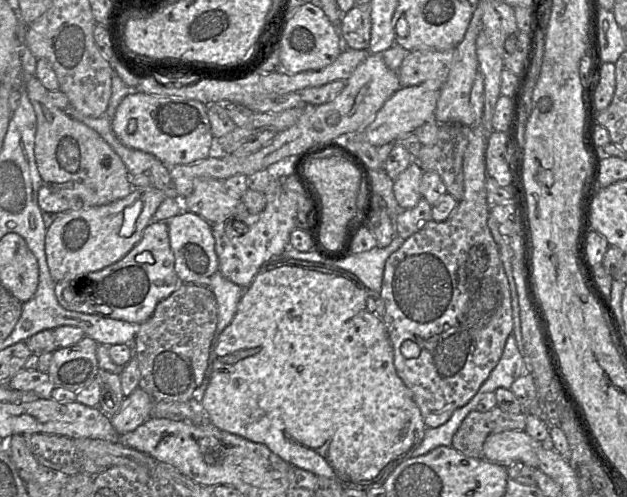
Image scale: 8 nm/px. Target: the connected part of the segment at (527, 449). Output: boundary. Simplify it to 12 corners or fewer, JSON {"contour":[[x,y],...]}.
{"contour":[[524,430],[491,433],[482,458],[538,468],[540,443]]}

